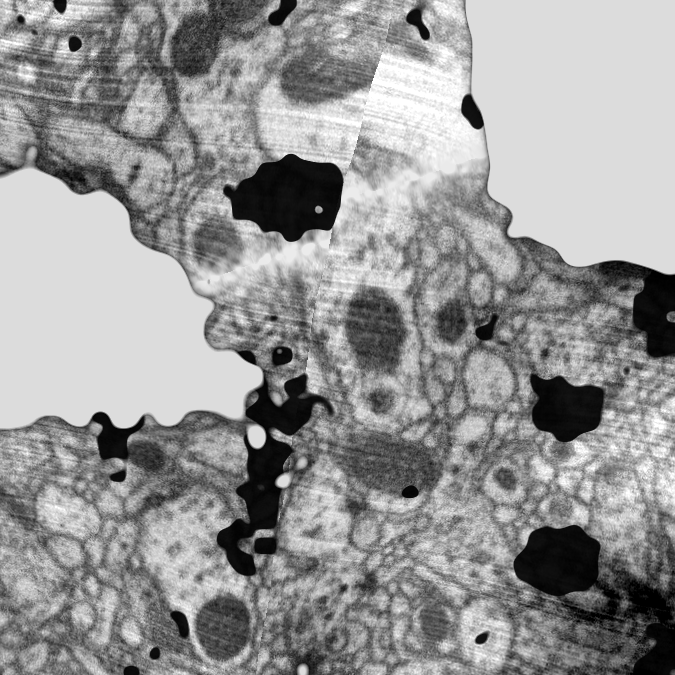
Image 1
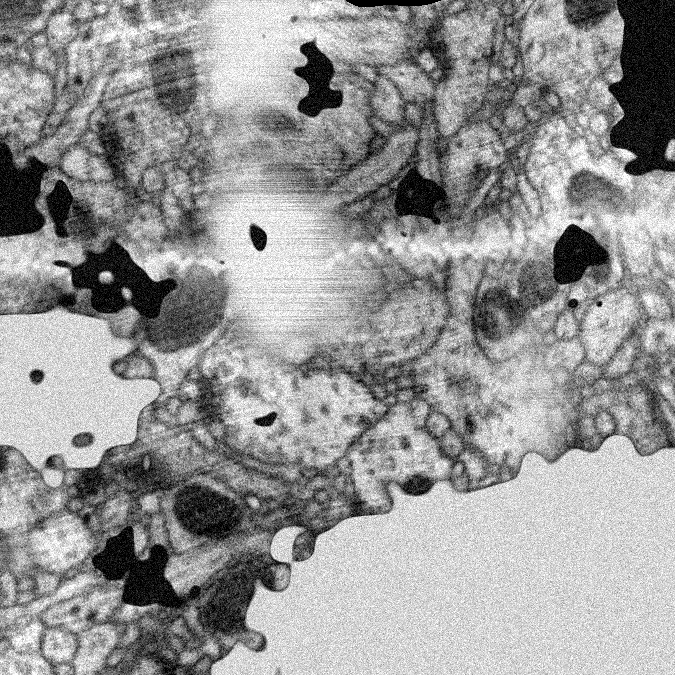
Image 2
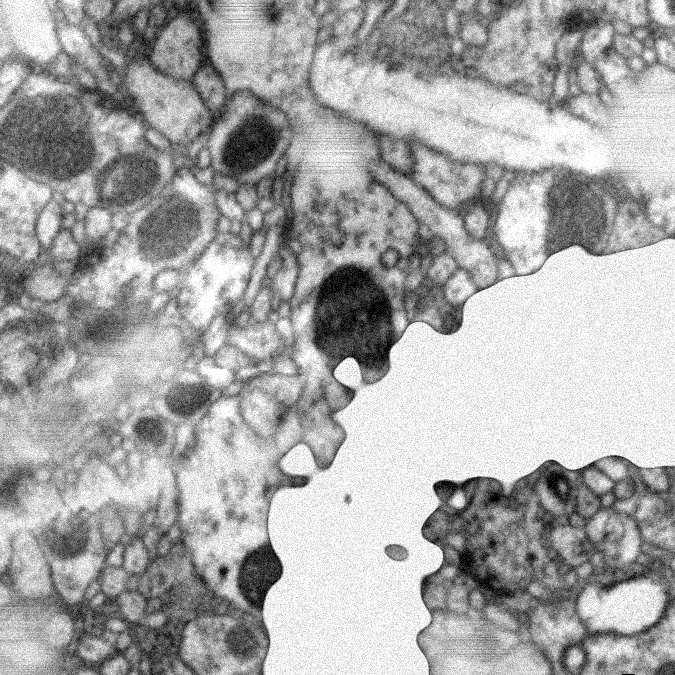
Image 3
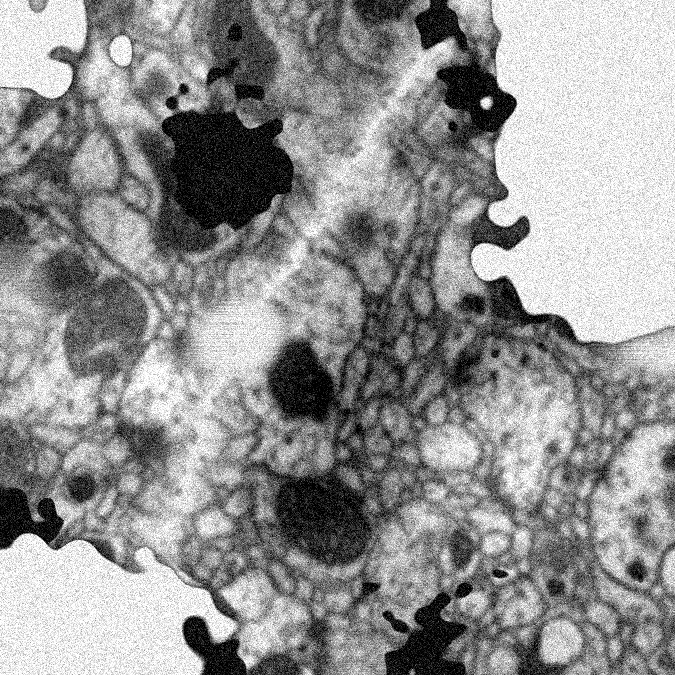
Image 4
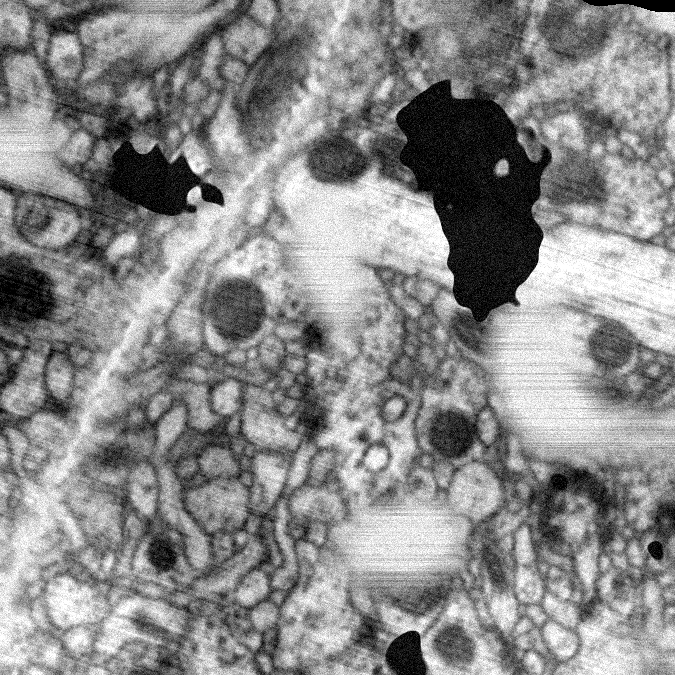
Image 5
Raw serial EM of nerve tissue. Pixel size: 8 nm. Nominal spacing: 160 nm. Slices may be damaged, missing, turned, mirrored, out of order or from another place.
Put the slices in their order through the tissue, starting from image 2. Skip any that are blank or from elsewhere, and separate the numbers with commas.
2, 4, 3, 1, 5

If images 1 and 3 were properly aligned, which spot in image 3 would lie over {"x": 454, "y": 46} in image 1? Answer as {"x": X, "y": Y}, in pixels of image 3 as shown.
{"x": 463, "y": 52}

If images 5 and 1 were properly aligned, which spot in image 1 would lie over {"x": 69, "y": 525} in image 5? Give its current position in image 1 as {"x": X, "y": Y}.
{"x": 46, "y": 437}

